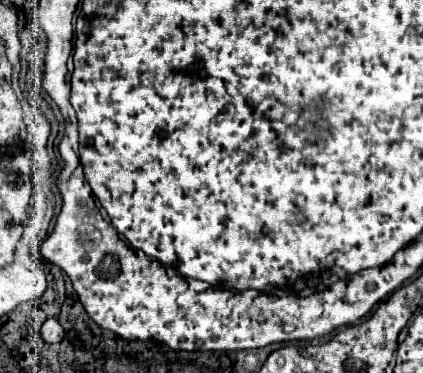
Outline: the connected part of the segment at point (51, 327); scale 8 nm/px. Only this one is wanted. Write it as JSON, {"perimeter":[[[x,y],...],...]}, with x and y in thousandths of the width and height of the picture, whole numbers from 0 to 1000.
{"perimeter":[[[111,855],[111,861],[102,866],[97,898],[102,898],[102,914],[106,914],[106,920],[125,925],[125,920],[144,920],[144,914],[149,914],[154,887],[149,887],[149,877],[139,871],[135,855]]]}

